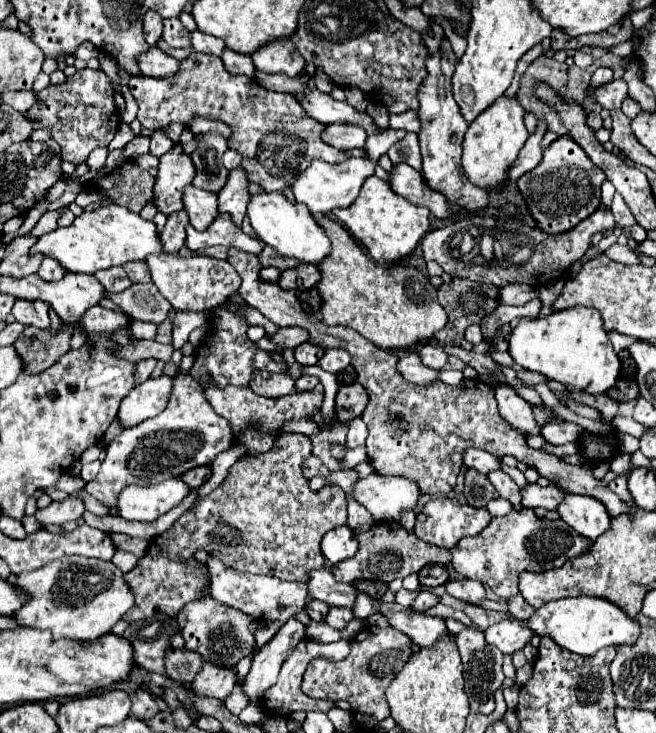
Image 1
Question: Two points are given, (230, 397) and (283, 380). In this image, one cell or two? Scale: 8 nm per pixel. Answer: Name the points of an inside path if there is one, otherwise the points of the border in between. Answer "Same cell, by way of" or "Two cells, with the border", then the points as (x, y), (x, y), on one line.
Two cells, with the border (249, 386), (256, 394), (258, 394), (258, 396), (275, 399), (286, 397), (288, 394), (294, 393), (296, 391)

